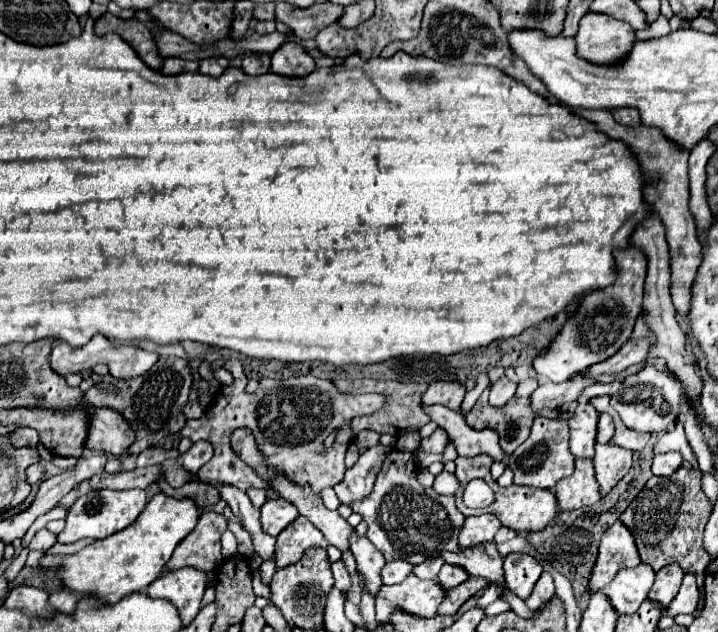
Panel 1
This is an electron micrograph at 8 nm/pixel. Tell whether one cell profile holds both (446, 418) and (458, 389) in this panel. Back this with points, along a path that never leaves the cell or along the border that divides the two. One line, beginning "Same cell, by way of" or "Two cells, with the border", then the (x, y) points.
Two cells, with the border (422, 405), (440, 404), (446, 406), (447, 408), (450, 408), (451, 410), (459, 411)

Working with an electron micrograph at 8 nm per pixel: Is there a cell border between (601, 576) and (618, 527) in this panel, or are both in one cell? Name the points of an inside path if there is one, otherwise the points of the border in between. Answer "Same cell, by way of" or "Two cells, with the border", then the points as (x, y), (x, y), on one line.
Same cell, by way of (597, 574)

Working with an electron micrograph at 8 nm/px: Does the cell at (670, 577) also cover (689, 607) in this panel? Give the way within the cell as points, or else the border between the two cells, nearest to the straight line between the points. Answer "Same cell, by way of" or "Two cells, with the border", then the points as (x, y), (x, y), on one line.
Two cells, with the border (664, 609), (667, 609), (667, 606), (675, 599), (675, 596), (677, 596), (677, 594), (679, 593), (683, 578), (685, 577), (686, 573)

